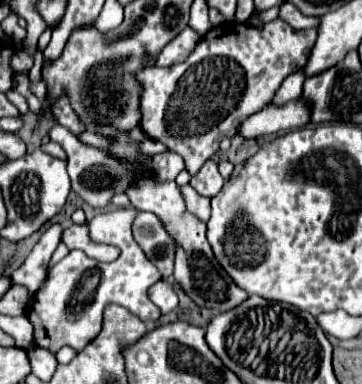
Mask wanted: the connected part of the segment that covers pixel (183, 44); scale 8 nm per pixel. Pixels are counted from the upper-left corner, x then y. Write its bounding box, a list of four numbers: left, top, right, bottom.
[156,27,200,67]

